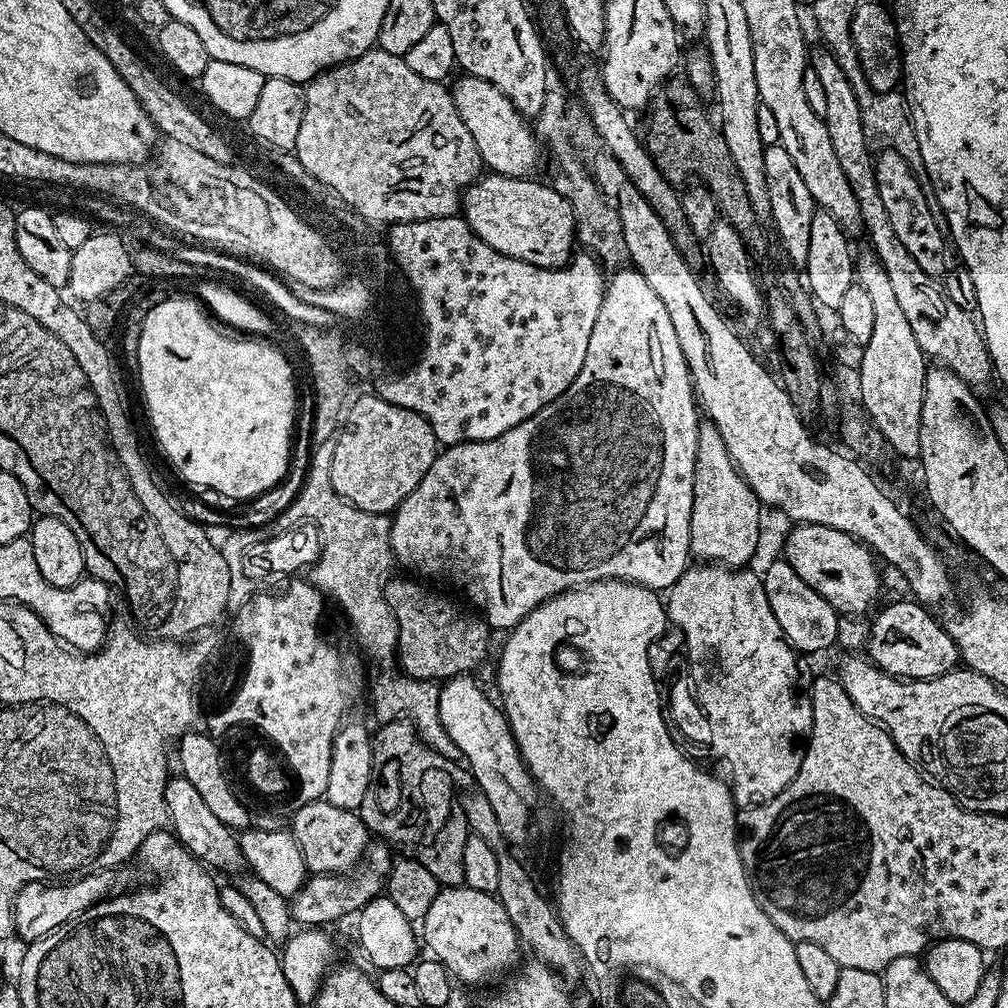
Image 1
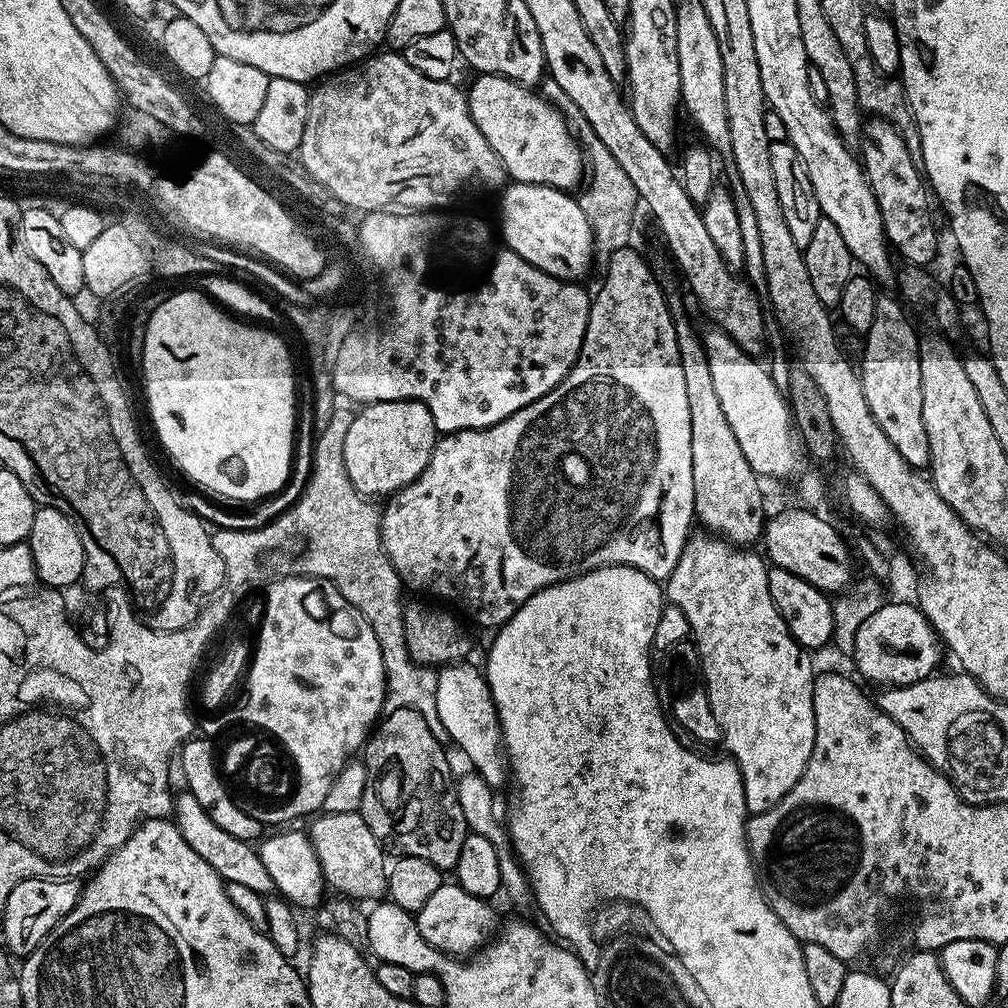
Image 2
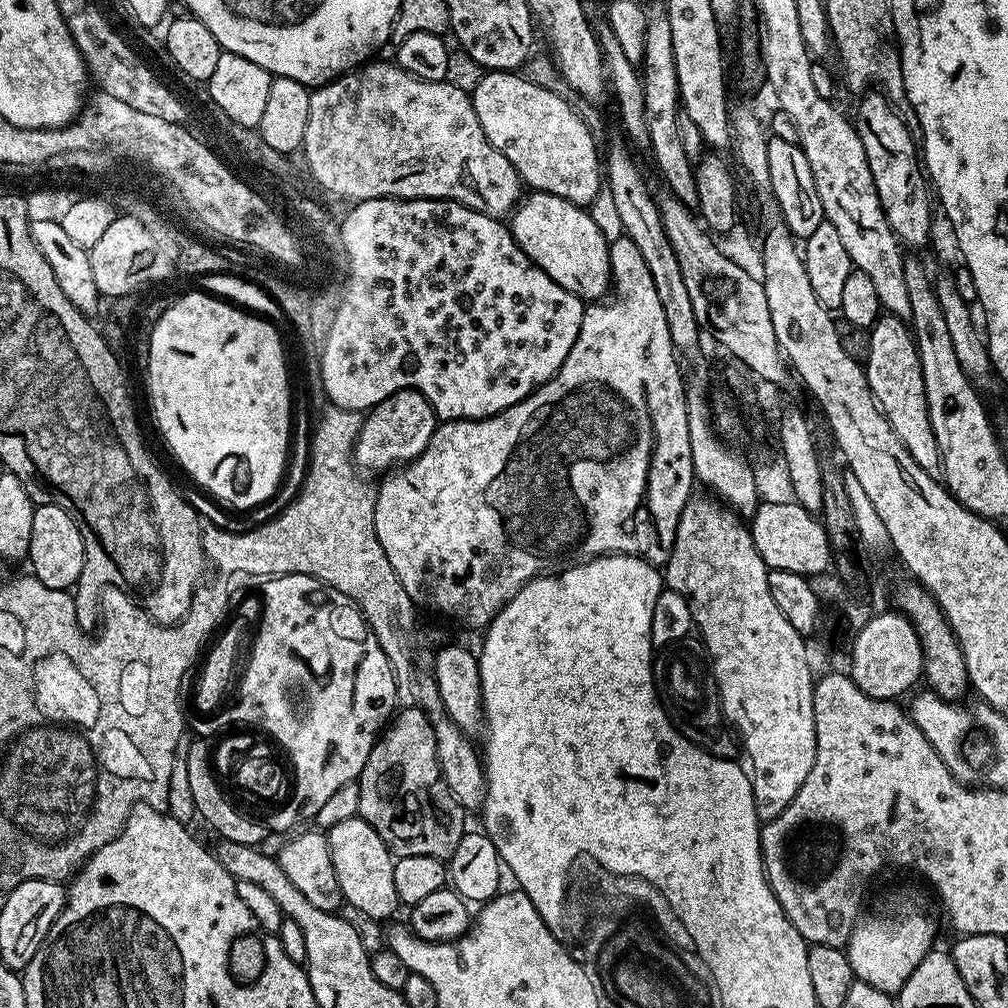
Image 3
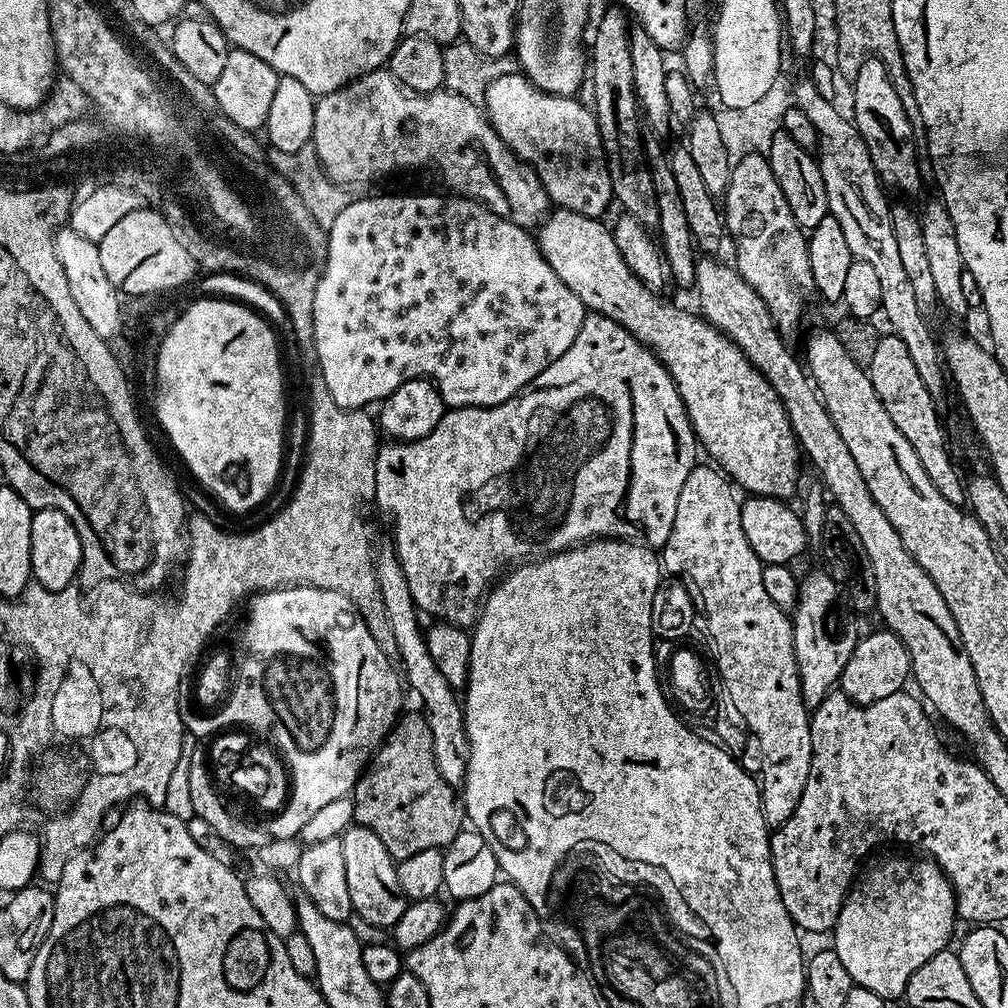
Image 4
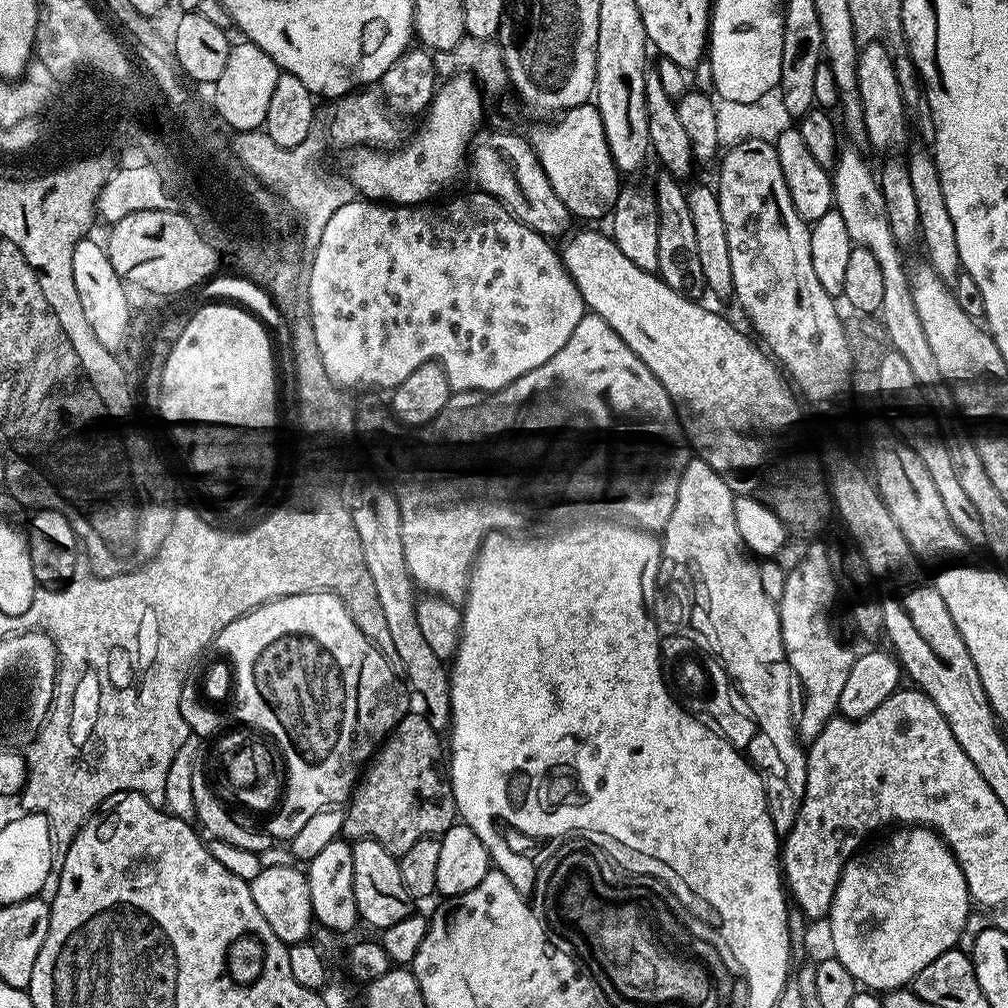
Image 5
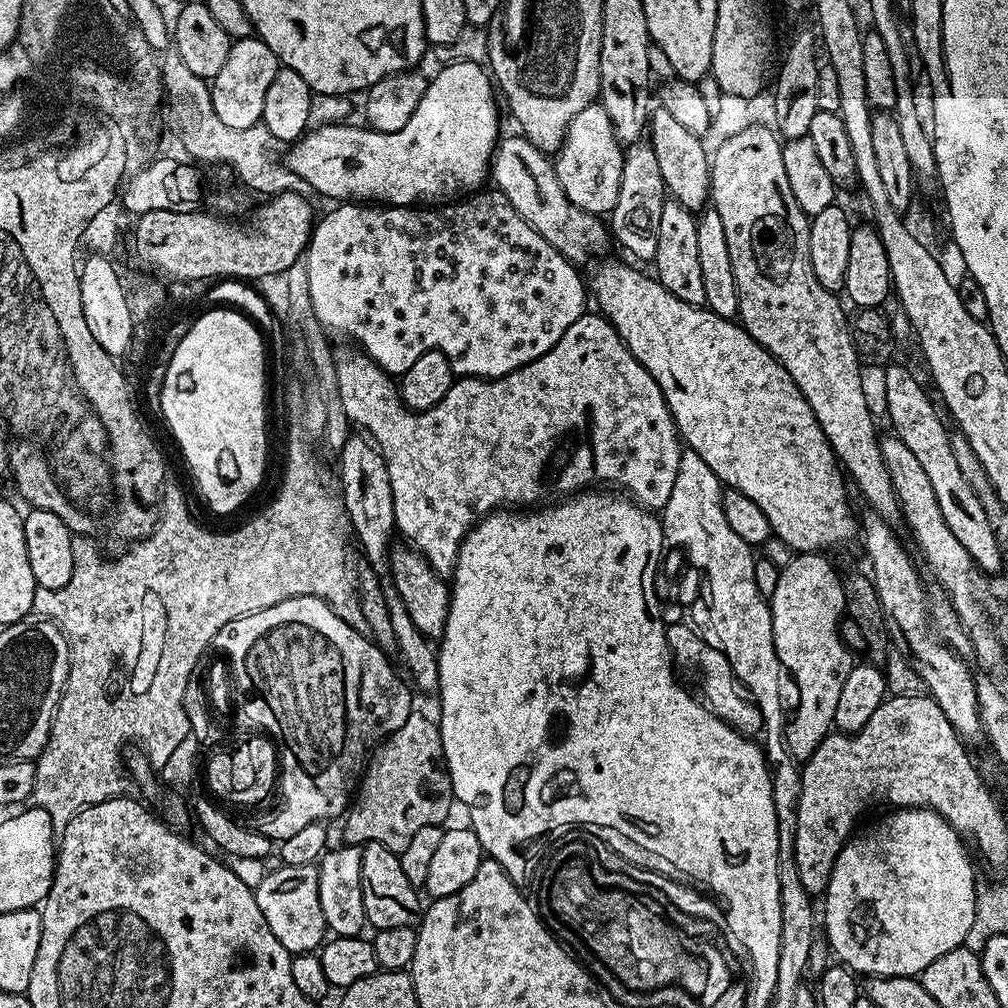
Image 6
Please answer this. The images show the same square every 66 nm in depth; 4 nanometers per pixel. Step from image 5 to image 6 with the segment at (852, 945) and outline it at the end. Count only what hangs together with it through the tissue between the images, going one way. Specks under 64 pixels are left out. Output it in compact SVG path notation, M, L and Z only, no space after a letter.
M897 808L889 813L889 816L882 817L877 824L872 824L869 828L861 827L842 846L828 879L828 888L822 897L822 903L824 903L822 932L828 937L828 944L835 959L861 977L910 976L916 978L924 973L926 966L930 966L930 962L934 962L934 958L942 958L942 954L963 945L966 934L974 924L978 881L976 882L976 872L972 869L972 860L968 857L969 849L966 847L965 841L960 833L954 830L954 826L950 826L950 822L946 822L946 818L942 818L942 814L929 808Z

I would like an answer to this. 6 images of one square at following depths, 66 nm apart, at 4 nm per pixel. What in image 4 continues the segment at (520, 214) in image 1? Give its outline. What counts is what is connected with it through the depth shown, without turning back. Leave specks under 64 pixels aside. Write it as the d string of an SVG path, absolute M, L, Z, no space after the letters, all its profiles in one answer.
M565 208L549 211L546 219L539 225L538 243L546 262L550 262L550 270L554 270L554 274L558 274L558 278L562 278L562 282L566 282L566 286L570 286L570 290L578 294L589 313L618 322L618 326L625 328L635 340L645 344L660 359L660 363L676 383L699 447L703 451L705 448L717 460L715 463L737 485L740 483L745 488L745 493L776 496L776 484L783 482L784 475L792 464L794 437L792 428L788 425L788 413L784 411L774 386L766 382L764 375L748 361L746 354L742 354L742 350L729 336L719 332L699 315L691 316L690 313L659 300L652 293L655 291L643 280L639 280L630 266L626 266L626 260L622 258L622 254L618 254L611 227L607 223L604 225L604 222L595 216L583 216Z

